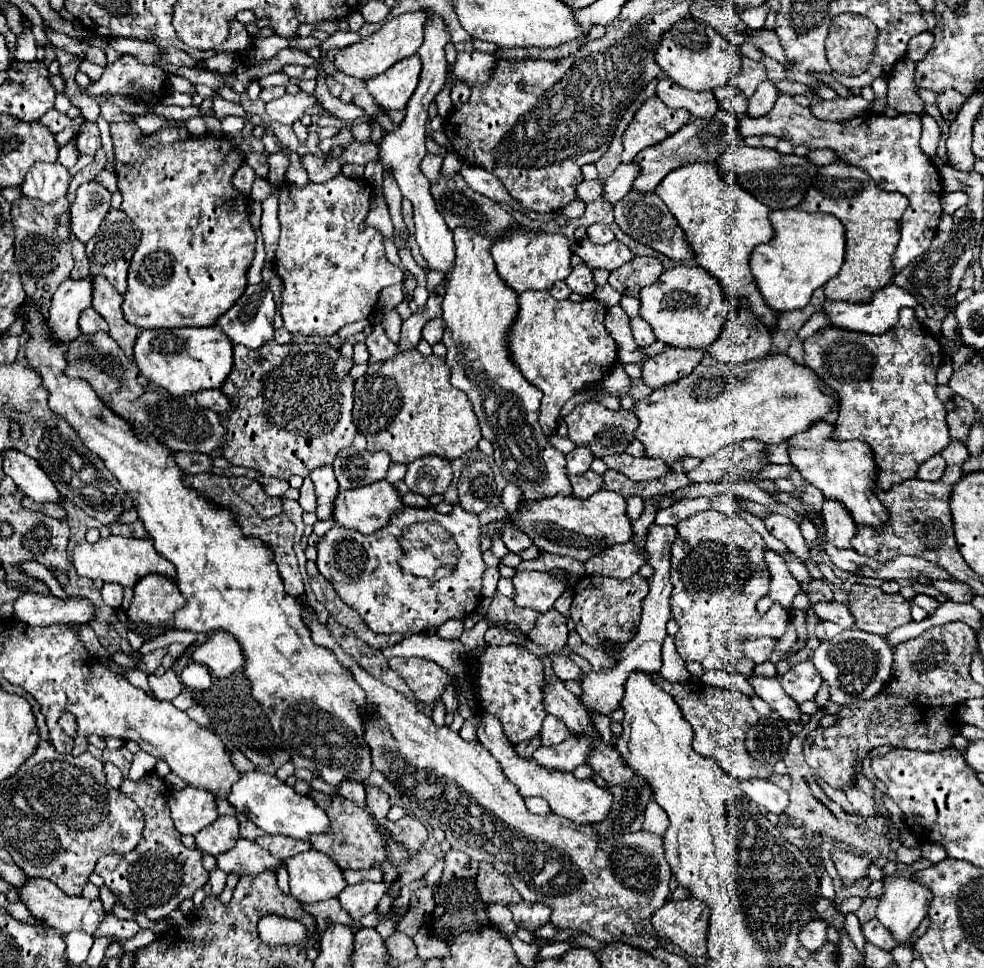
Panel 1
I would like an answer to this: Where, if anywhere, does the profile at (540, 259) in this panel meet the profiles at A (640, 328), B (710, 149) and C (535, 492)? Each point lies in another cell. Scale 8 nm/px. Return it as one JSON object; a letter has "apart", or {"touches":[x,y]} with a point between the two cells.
{"A":"apart","B":"apart","C":{"touches":[498,272]}}

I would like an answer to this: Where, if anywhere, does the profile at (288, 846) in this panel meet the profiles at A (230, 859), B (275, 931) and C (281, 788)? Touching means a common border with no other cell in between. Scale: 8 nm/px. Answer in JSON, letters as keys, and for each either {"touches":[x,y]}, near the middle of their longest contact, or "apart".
{"A":{"touches":[267,851]},"B":"apart","C":{"touches":[287,836]}}

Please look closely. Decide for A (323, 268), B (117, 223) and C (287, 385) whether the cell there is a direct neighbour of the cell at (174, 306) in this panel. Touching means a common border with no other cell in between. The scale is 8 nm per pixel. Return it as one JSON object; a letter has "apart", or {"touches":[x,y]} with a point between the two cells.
{"A":"apart","B":{"touches":[136,246]},"C":"apart"}

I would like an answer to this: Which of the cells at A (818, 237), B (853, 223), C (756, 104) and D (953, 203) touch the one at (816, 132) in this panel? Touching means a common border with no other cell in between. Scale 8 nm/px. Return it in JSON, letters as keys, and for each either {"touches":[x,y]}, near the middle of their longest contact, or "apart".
{"A":"apart","B":{"touches":[884,191]},"C":{"touches":[765,113]},"D":{"touches":[940,202]}}

